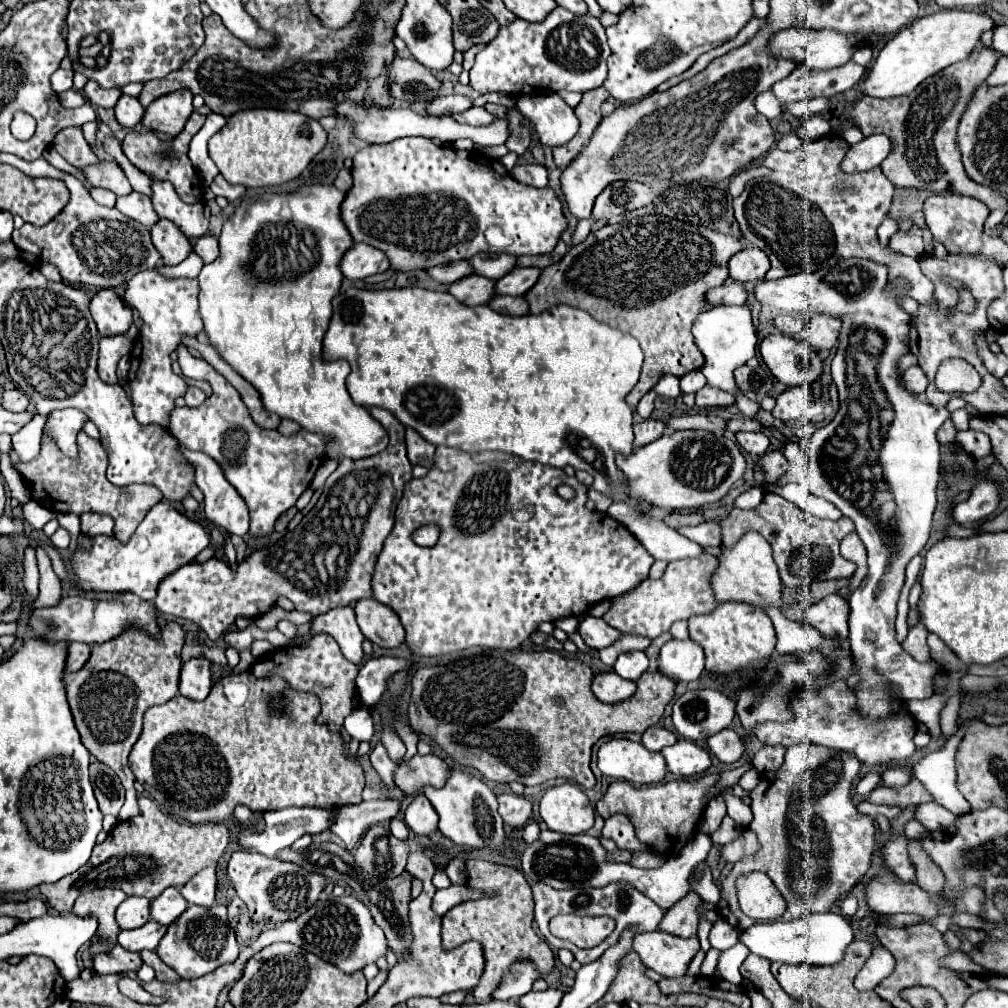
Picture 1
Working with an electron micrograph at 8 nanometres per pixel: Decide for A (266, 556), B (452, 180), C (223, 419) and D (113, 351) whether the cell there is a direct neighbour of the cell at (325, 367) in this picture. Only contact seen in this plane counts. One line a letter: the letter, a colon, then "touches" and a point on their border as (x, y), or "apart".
A: touches (379, 451)
B: touches (344, 221)
C: touches (314, 432)
D: apart

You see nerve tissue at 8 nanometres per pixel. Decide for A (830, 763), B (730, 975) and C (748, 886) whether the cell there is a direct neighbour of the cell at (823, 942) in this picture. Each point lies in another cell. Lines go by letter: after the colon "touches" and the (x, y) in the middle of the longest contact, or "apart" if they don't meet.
A: touches (805, 915)
B: touches (744, 945)
C: touches (768, 920)

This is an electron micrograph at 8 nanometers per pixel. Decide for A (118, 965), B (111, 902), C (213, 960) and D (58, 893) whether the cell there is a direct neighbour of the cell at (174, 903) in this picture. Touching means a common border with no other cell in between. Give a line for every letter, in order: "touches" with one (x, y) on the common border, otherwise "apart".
A: apart
B: apart
C: touches (179, 915)
D: touches (165, 889)

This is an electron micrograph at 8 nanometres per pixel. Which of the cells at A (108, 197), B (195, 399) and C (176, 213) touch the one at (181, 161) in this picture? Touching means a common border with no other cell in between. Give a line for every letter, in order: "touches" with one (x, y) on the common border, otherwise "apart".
A: apart
B: apart
C: touches (176, 192)

